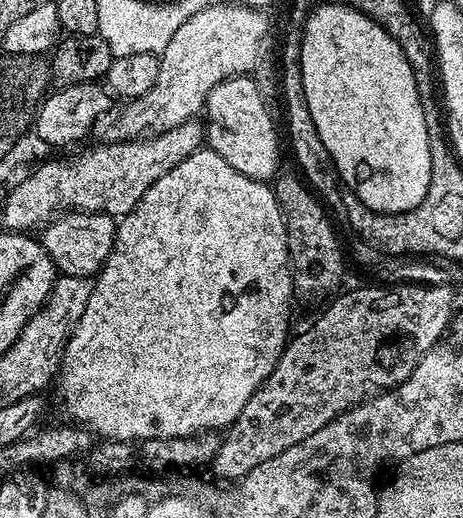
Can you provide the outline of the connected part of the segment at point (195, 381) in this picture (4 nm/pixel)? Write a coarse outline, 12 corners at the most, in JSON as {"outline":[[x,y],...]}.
{"outline":[[199,149],[62,349],[102,439],[229,428],[276,369],[273,186]]}

